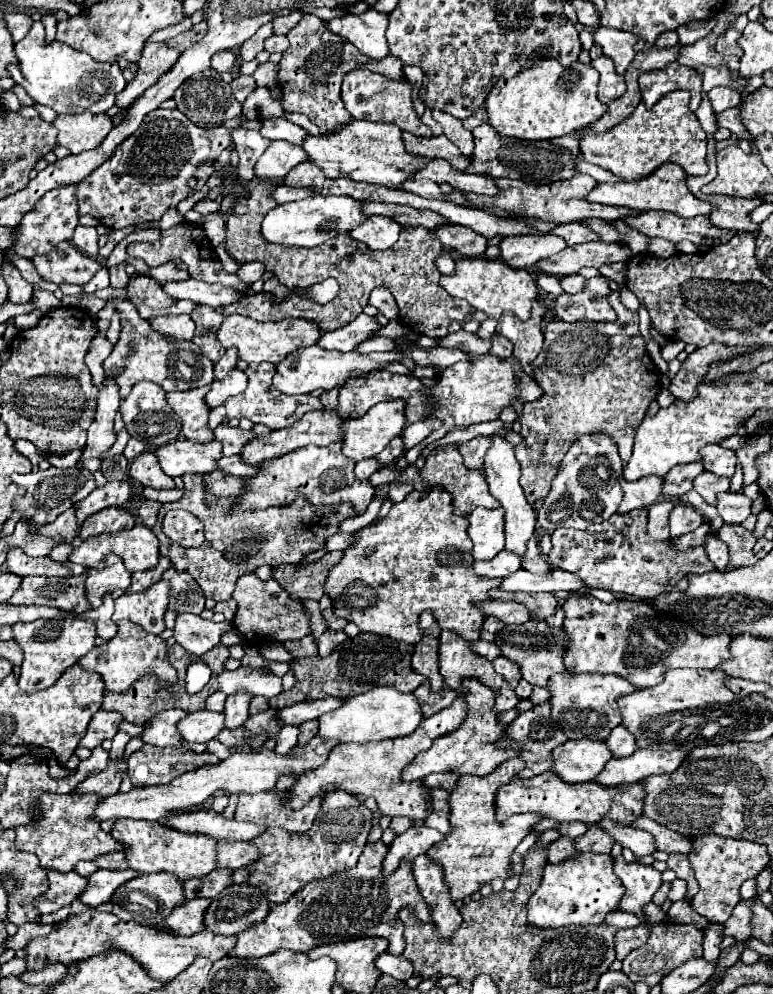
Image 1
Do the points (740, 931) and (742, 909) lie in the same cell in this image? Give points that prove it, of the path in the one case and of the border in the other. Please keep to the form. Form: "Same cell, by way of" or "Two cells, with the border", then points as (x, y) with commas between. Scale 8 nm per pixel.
Same cell, by way of (745, 920)

